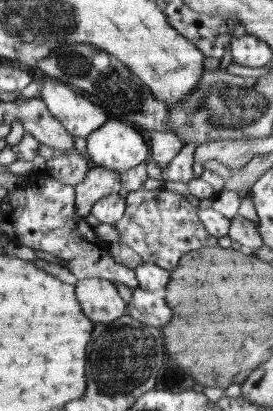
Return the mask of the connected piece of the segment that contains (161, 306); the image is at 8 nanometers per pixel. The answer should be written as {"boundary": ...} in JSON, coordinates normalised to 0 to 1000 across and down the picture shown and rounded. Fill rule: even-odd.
{"boundary":[[[516,698],[495,701],[484,706],[484,730],[458,745],[458,759],[495,779],[590,803],[634,774],[634,759],[612,745],[597,720],[604,720],[604,703],[560,713],[524,706]]]}

